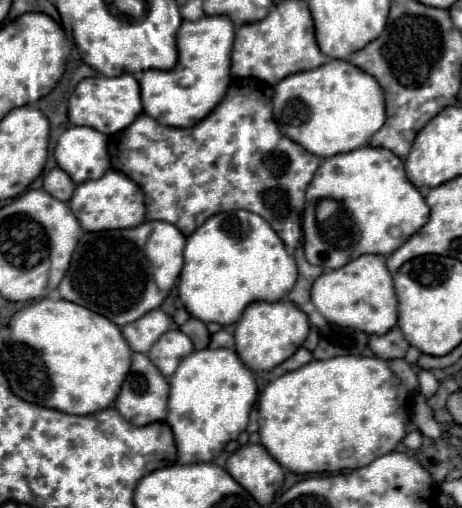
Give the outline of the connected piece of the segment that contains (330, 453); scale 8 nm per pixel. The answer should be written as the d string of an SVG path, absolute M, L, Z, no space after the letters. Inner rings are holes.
M333 357L327 361L311 361L297 371L281 375L260 393L260 443L293 473L337 473L369 465L375 457L391 453L405 437L407 403L401 397L403 385L391 373L387 361L377 357Z

